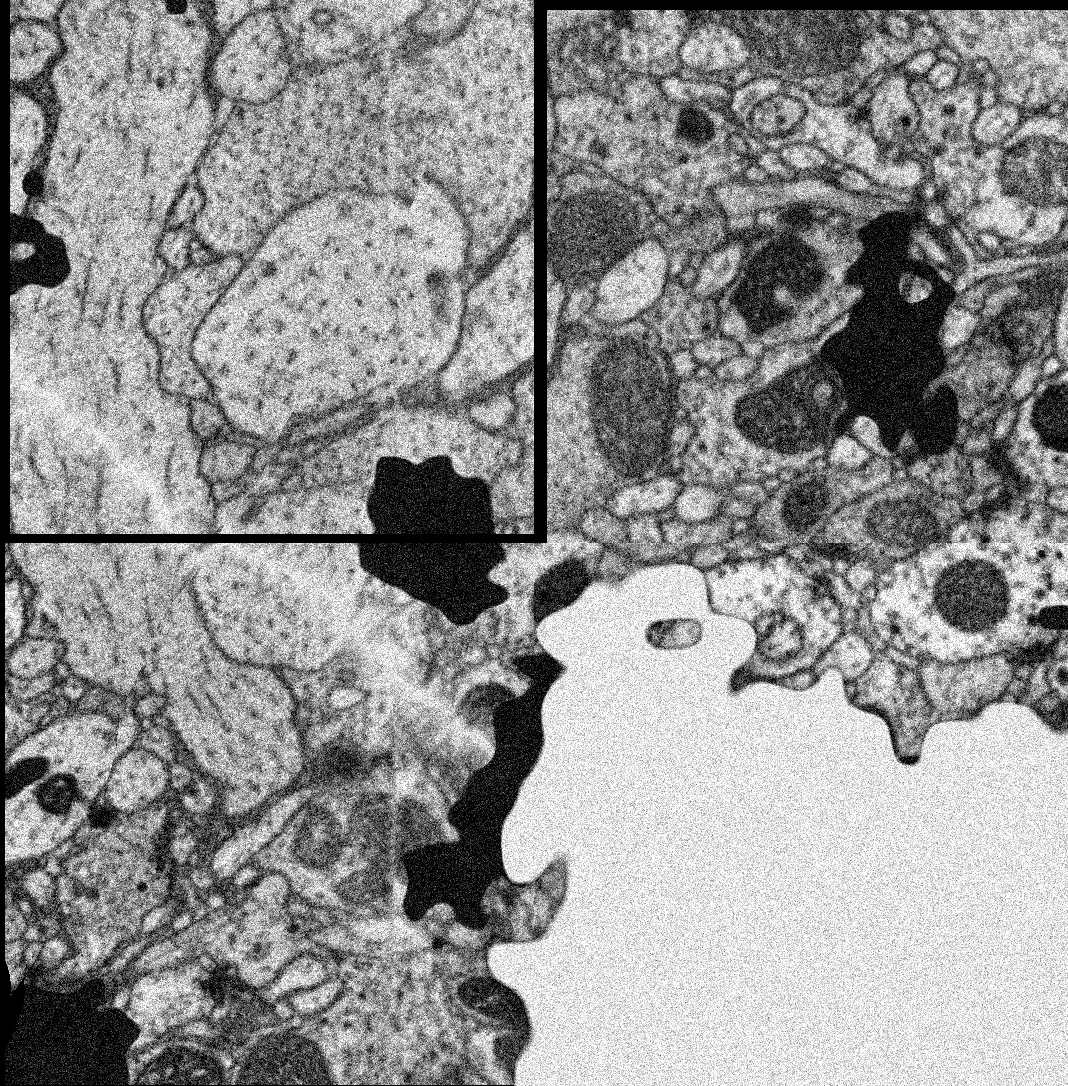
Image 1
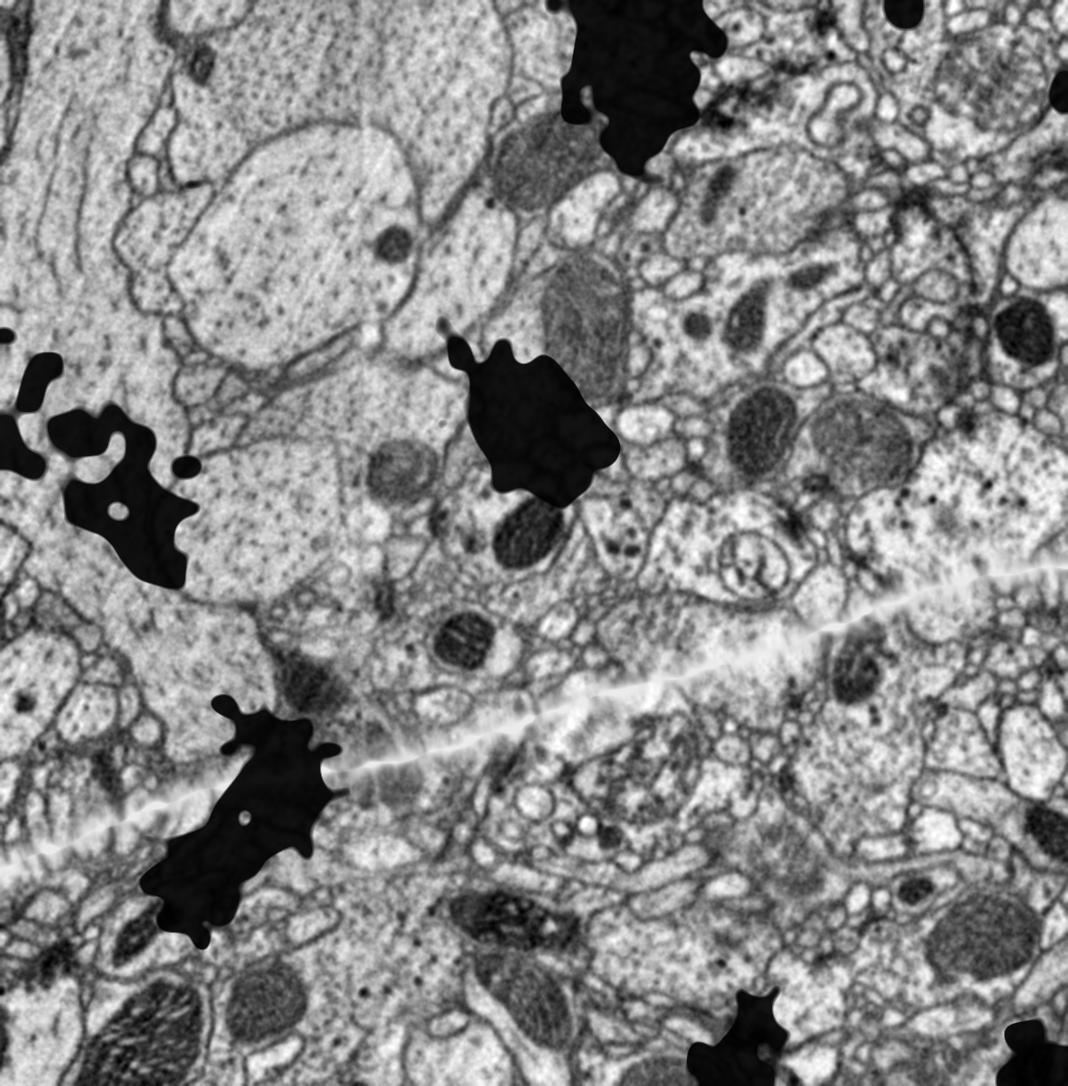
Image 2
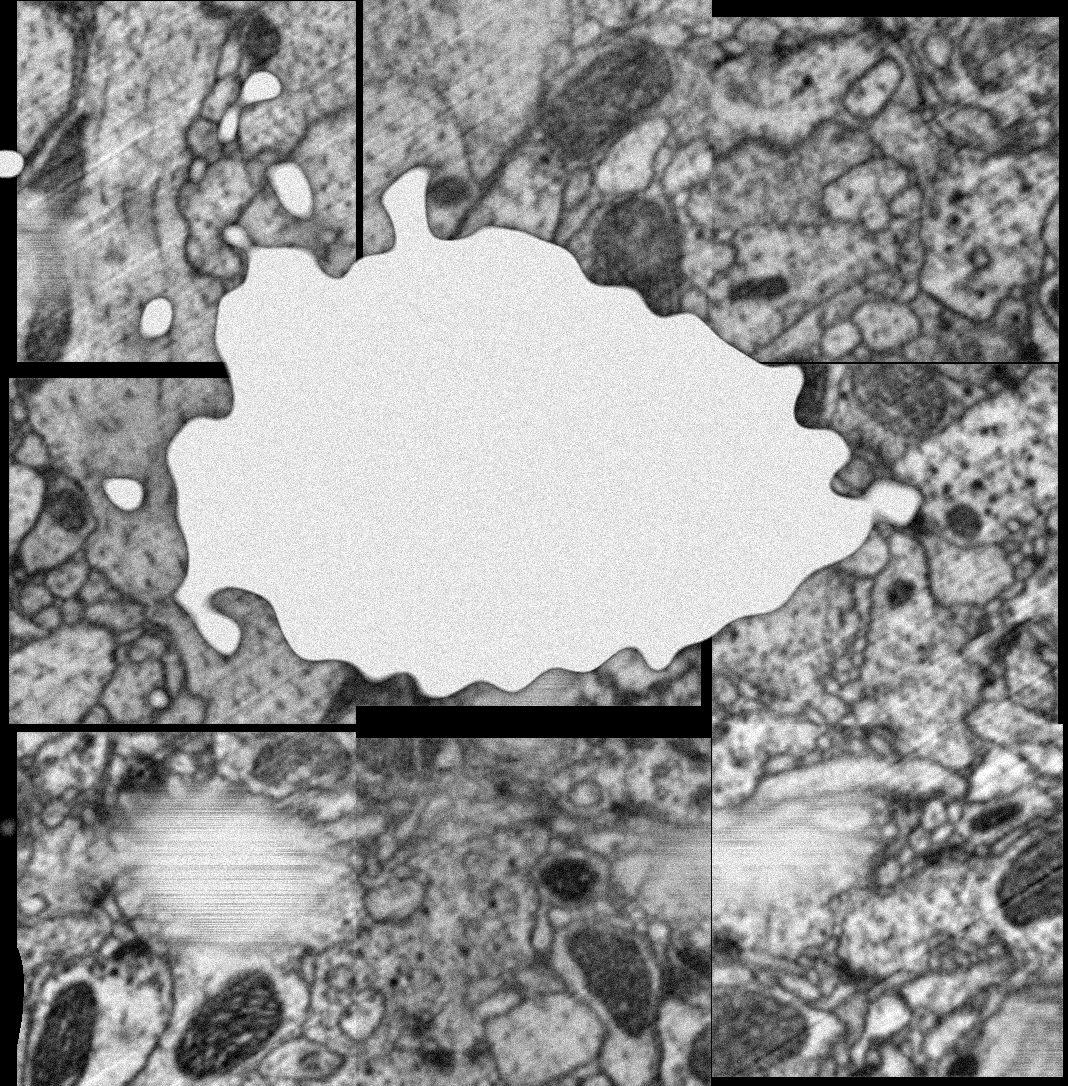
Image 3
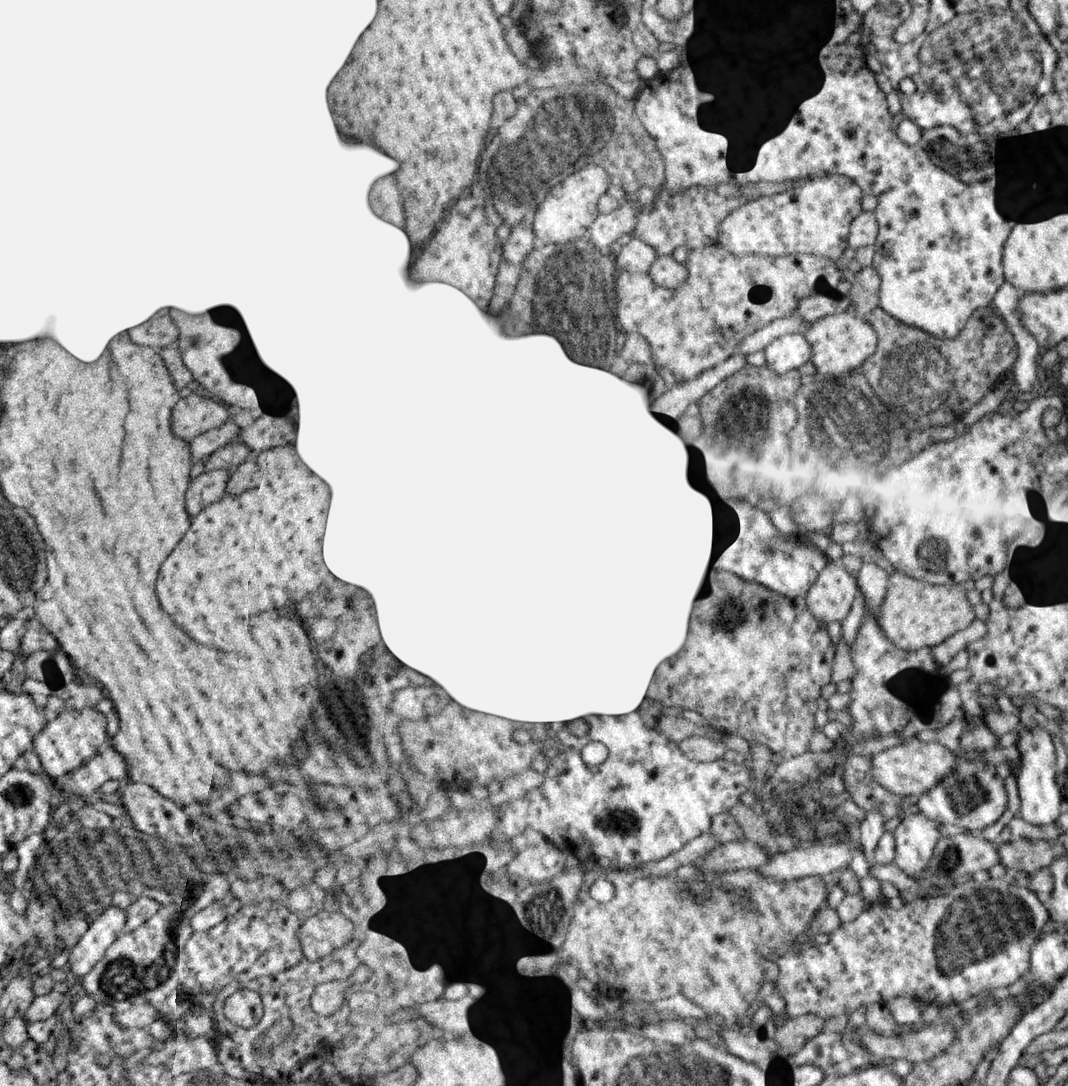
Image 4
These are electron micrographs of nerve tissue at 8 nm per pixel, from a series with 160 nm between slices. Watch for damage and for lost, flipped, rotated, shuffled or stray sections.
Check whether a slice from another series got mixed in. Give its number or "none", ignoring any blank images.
none

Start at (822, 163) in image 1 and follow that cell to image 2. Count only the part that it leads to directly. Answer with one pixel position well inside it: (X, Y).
(731, 68)

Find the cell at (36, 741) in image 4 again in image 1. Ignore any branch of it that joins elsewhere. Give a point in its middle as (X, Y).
(139, 779)

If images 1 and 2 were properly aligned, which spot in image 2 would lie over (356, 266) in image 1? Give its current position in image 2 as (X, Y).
(332, 177)

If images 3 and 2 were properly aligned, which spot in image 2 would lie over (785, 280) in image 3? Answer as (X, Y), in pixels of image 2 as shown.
(743, 314)

